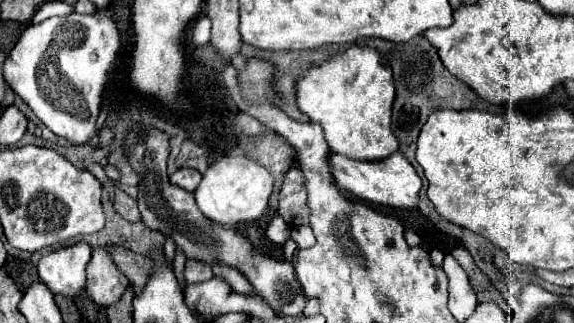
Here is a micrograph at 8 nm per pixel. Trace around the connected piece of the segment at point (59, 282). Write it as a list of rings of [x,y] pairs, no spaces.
[[[79,241],[71,247],[43,255],[37,273],[55,295],[77,295],[85,287],[85,267],[91,259],[91,247]]]

